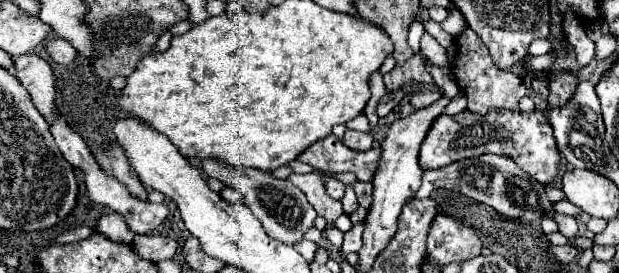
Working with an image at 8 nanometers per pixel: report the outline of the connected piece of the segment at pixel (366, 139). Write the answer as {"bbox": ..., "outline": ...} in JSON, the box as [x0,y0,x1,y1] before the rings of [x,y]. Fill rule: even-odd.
{"bbox":[342,131,372,151],"outline":[[[346,131],[342,143],[354,151],[368,151],[372,147],[372,135],[370,133],[360,133],[360,131]]]}

